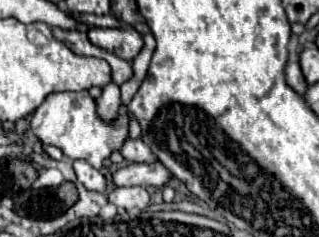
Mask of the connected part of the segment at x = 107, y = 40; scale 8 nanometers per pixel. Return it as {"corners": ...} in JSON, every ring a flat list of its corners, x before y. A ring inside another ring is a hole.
{"corners":[[96,27,96,29,88,31,88,39,94,45,98,45,98,47,102,47,102,49,106,49,126,61,134,61,144,47,142,35,134,27,126,27,126,29,100,29,100,27]]}

